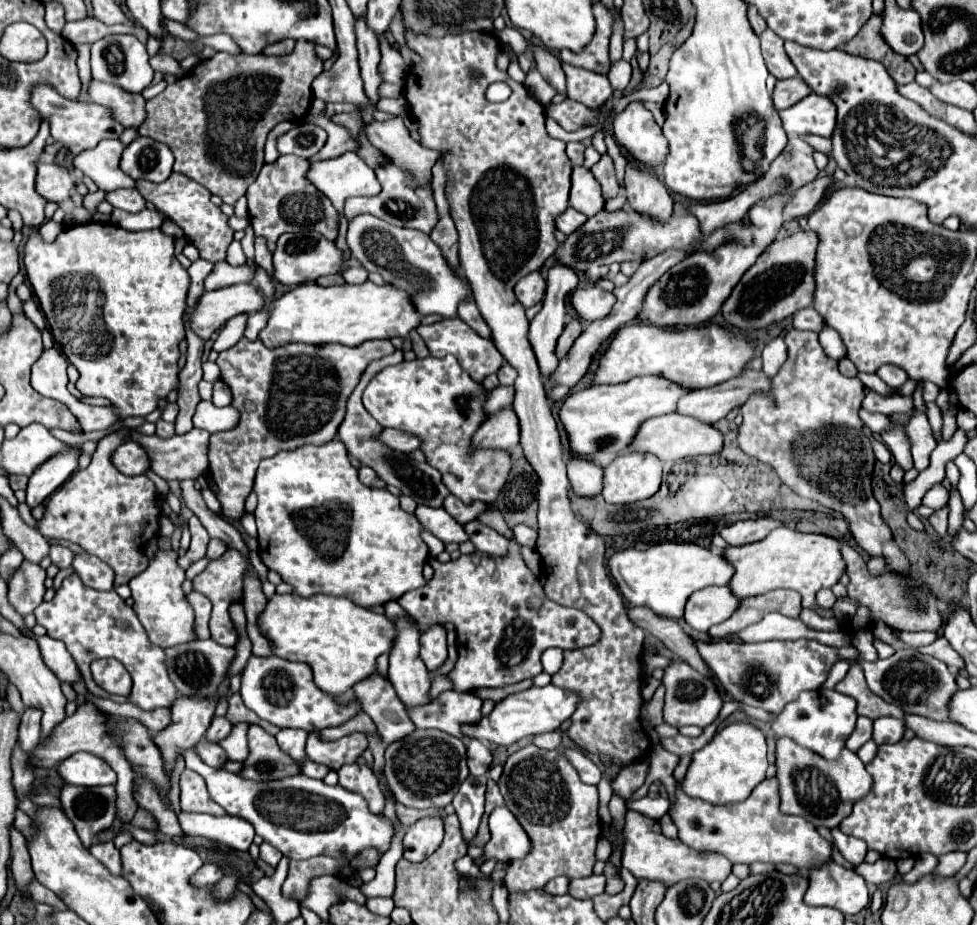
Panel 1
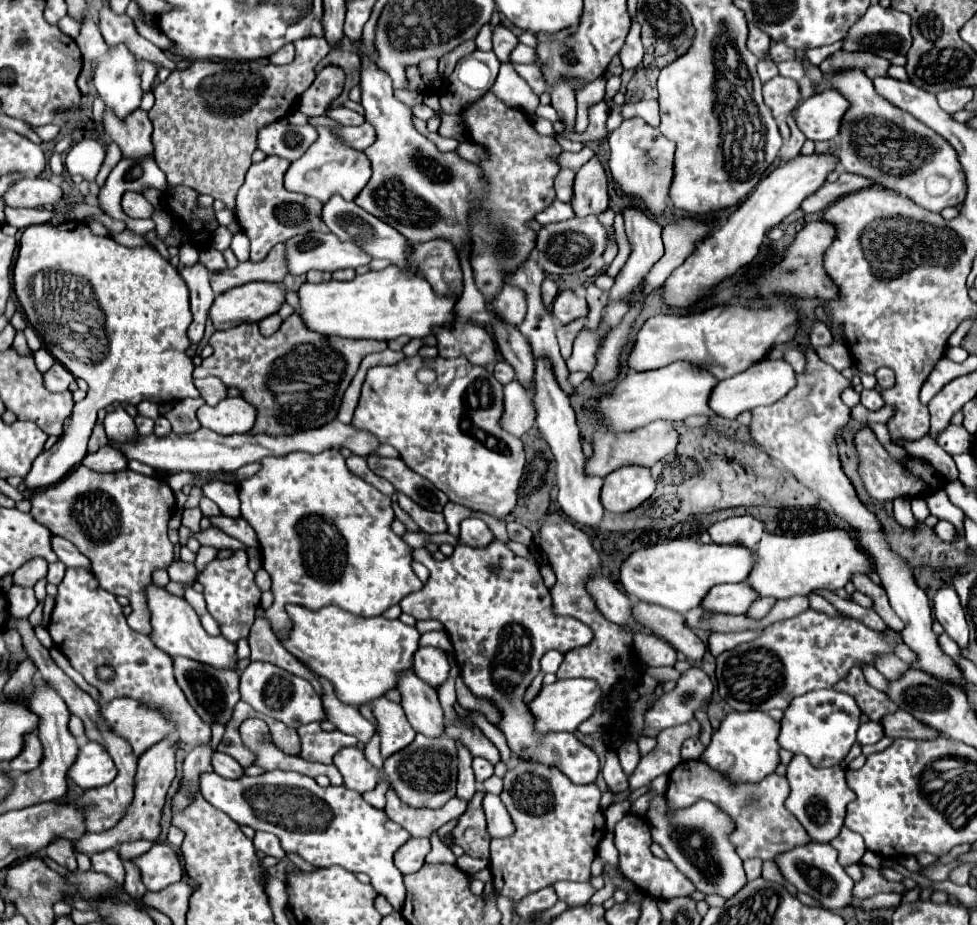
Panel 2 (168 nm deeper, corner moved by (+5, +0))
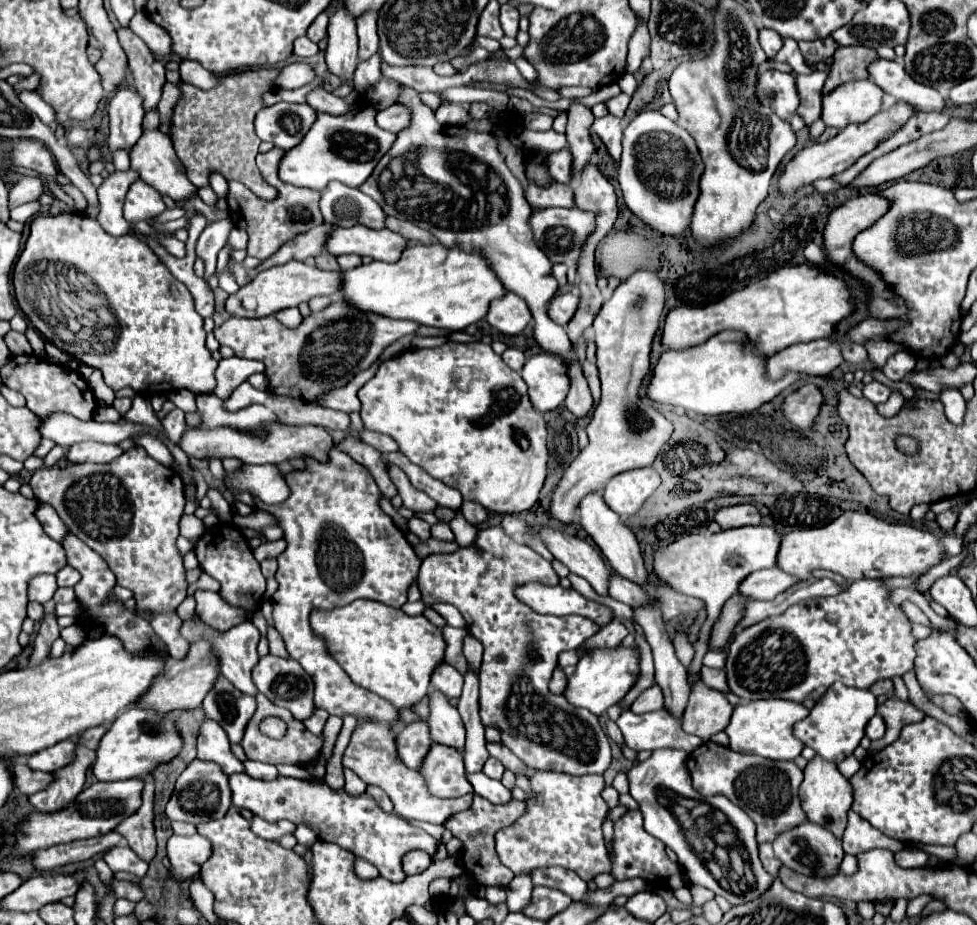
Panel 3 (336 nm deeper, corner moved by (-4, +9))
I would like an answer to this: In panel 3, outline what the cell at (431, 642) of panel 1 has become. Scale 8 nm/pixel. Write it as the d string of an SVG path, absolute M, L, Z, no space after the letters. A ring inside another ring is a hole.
M442 663L432 675L432 687L444 693L448 699L458 699L462 693L464 677L448 663Z

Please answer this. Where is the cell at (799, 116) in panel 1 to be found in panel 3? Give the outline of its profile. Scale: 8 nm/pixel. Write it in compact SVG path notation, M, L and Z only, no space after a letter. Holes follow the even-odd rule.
M870 79L848 81L824 97L822 121L842 129L850 123L866 123L882 111L884 91Z

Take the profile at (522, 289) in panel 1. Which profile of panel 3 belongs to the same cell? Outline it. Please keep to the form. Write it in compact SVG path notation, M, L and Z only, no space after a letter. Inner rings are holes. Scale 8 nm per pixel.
M506 293L502 299L490 303L486 321L504 335L518 335L532 321L532 313L522 297L516 293Z

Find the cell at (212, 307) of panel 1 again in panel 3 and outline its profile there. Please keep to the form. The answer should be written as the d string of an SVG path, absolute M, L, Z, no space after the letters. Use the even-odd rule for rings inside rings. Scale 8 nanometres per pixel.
M288 261L286 265L260 271L250 285L238 289L234 295L228 297L226 309L238 317L266 317L288 307L298 307L300 303L310 301L316 295L336 295L340 291L342 271L322 271L302 261Z

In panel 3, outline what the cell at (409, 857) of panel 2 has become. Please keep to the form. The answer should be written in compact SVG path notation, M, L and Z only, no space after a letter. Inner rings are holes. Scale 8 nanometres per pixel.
M410 851L408 855L404 855L404 861L402 861L402 871L406 875L418 875L422 873L424 869L428 869L432 863L430 855L426 855L424 851Z

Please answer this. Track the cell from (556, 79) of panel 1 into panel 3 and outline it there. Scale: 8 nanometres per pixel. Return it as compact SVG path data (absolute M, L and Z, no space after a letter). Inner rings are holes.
M574 103L568 109L568 125L566 125L566 139L568 139L568 151L574 157L572 173L578 175L584 165L590 161L594 153L594 143L590 139L590 125L594 121L594 115L588 107Z

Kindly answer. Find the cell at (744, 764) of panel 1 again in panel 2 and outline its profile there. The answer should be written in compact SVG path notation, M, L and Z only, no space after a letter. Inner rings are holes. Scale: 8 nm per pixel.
M731 712L721 722L721 728L713 732L711 744L701 754L701 762L717 770L729 782L761 782L779 764L779 722L765 712Z

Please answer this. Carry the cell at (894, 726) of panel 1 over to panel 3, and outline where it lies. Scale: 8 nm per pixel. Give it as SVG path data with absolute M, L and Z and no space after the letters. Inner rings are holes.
M874 715L866 725L866 737L874 741L874 739L880 739L882 735L884 735L884 721L880 715Z

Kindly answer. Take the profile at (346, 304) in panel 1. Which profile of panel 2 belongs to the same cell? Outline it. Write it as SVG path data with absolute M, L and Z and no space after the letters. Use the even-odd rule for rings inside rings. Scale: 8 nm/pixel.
M387 266L377 272L371 270L363 276L355 276L355 280L351 282L305 282L301 284L297 296L297 314L305 322L307 330L341 338L423 338L431 334L433 326L449 326L453 320L455 306L455 298L439 298L423 276L407 276L397 266Z

